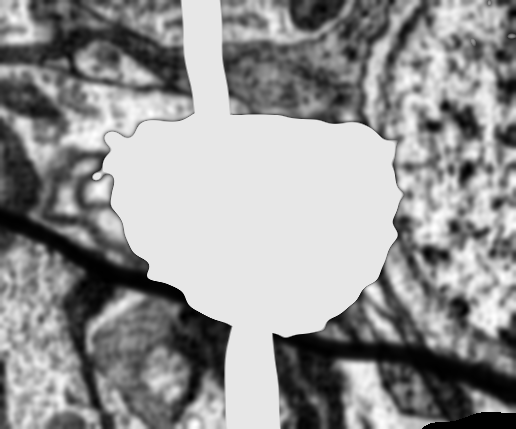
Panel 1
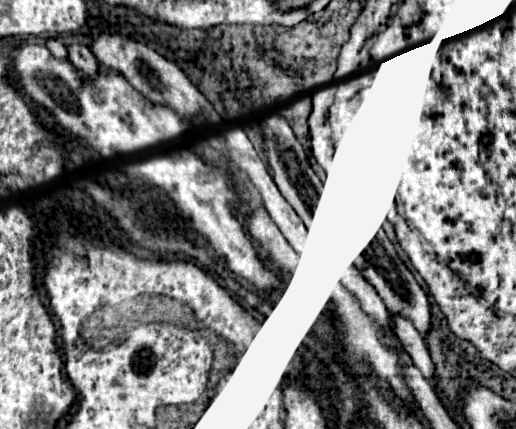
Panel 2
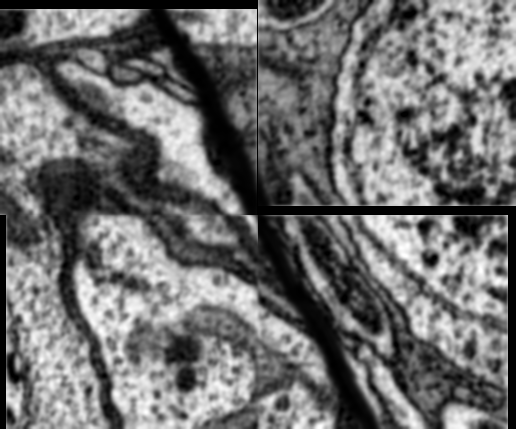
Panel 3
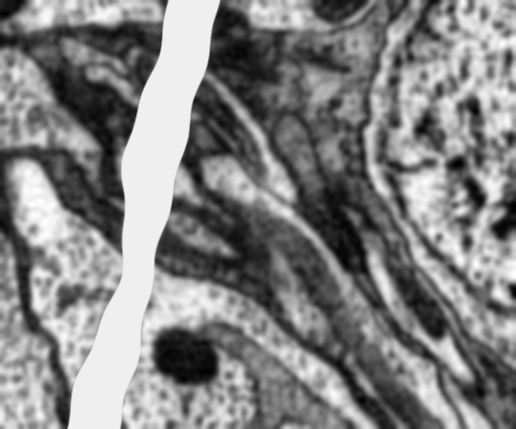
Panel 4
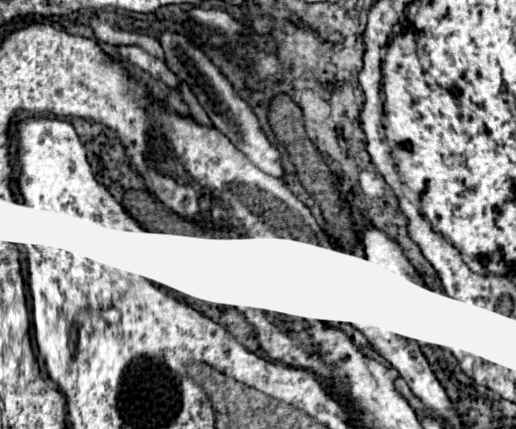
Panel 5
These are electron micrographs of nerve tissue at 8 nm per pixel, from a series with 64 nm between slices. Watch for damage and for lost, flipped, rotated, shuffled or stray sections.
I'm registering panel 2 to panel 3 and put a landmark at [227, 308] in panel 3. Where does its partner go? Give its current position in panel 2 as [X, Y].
[187, 296]

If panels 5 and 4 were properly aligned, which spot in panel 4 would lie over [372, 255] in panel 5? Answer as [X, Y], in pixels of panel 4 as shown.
[385, 288]

